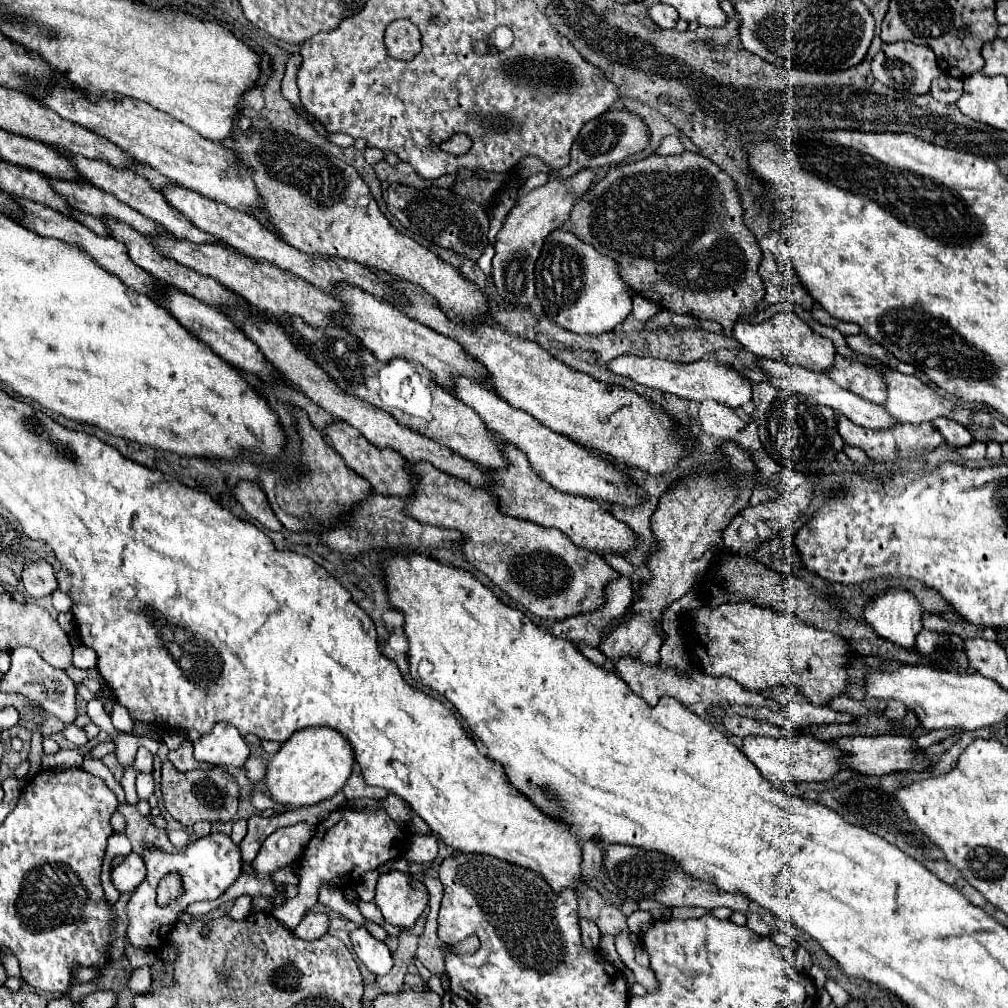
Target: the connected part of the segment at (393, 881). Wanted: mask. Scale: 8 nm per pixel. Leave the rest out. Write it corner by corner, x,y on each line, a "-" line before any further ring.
391,870
379,876
375,904
385,922
405,930
415,926
417,918
429,904
429,892
421,880
407,872

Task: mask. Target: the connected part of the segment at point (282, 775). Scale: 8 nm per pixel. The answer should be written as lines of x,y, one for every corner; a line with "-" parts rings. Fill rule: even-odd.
305,728
295,732
281,744
279,752
267,762
267,774
263,778
269,796
283,806
303,808
315,806
327,798
333,798
351,776
353,750
341,734
333,728

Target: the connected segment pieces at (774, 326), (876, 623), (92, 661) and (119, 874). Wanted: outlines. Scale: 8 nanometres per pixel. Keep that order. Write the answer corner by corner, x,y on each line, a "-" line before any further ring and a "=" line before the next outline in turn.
779,312
773,318
761,322
761,324
751,324
751,322
735,322
733,328
733,338
749,352
755,356
763,356
769,360
783,360
795,366
803,366
813,372
823,372
829,366
833,366
833,356
835,356
835,346
829,338
823,338
815,332
809,330
809,326
793,312
=
901,588
887,590
875,602
869,602
865,618
881,638
907,650
915,648
917,632
923,628
919,602
=
85,644
77,646
73,652
73,666
81,668
81,670
89,670
89,668
97,668
97,652
=
131,852
119,866
113,868
111,872
111,882
115,890
121,894
131,894
145,878
145,864
139,854

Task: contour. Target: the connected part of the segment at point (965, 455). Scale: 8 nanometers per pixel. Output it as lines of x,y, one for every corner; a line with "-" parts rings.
974,441
969,446
957,448
957,452
964,460
981,460
986,455
986,443

